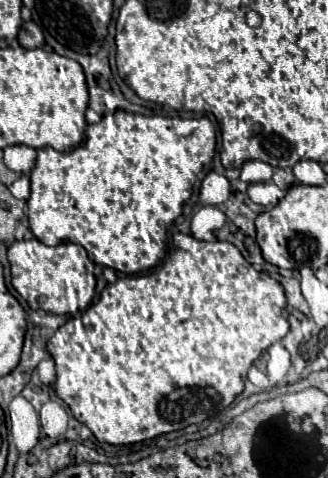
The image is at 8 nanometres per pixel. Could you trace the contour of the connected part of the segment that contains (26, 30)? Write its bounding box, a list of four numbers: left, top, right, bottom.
[19,21,45,49]

